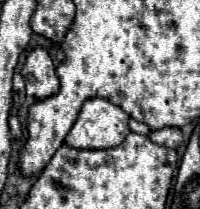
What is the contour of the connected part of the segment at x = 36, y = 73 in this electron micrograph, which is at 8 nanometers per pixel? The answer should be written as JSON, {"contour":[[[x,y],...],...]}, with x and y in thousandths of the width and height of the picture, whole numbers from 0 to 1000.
{"contour":[[[180,225],[140,263],[100,349],[130,388],[130,445],[190,483],[270,455],[300,416],[300,388],[270,340],[270,301],[260,301],[240,244],[210,225]]]}

